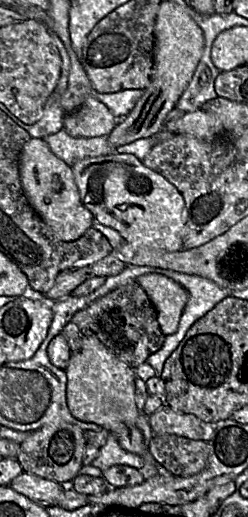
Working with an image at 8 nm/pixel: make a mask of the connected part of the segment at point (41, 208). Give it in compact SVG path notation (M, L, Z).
M32 137L24 145L19 157L19 175L28 202L58 239L75 241L92 227L94 216L80 200L71 167L53 154L43 139Z

